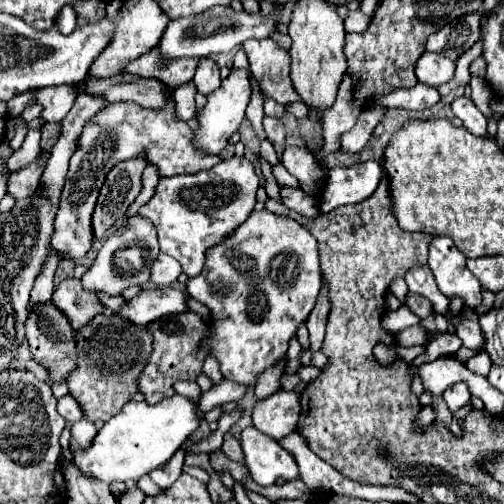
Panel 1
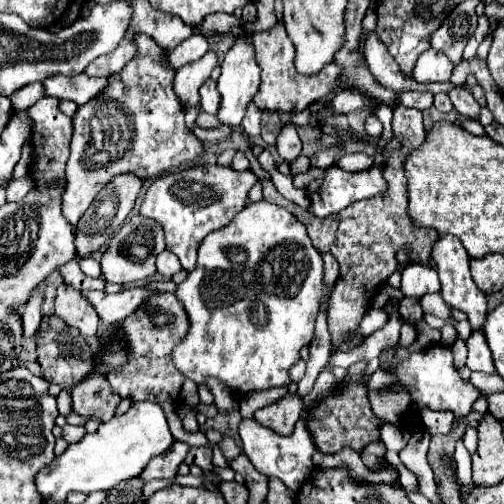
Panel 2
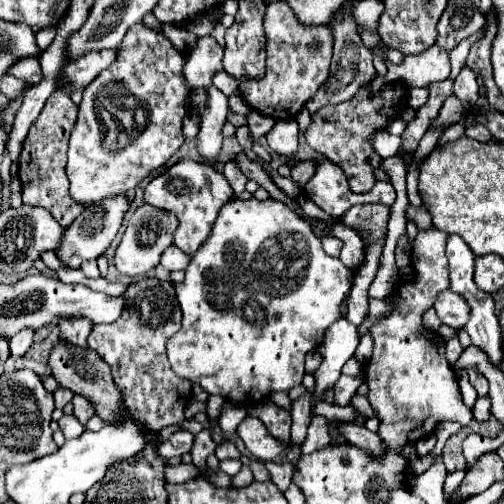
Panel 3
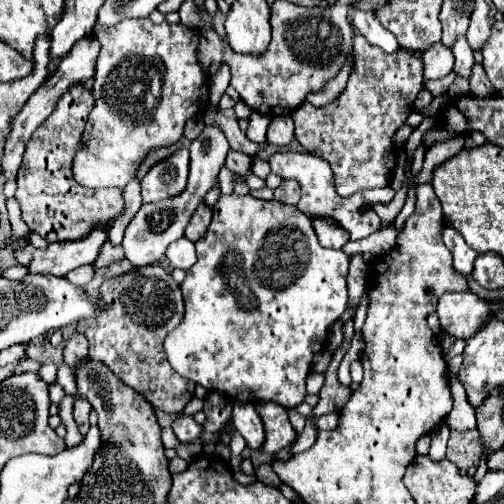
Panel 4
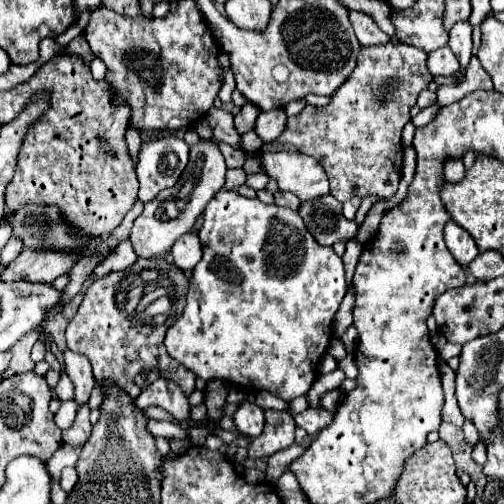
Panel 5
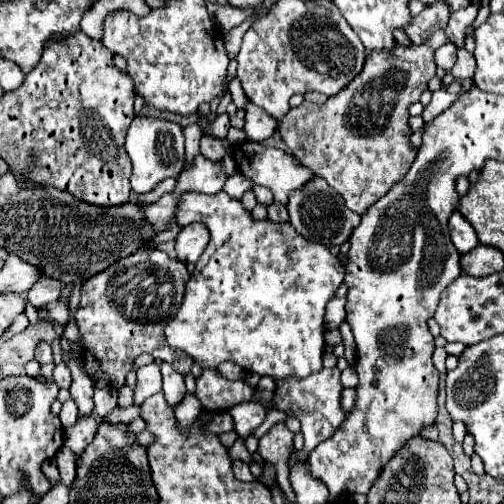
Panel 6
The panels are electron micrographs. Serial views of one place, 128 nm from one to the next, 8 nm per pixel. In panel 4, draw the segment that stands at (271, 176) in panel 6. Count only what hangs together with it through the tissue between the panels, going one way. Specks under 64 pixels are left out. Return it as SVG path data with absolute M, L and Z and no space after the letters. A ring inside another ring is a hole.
M292 150L274 152L268 162L270 162L274 174L278 174L284 180L296 180L300 184L302 196L300 196L300 204L298 206L300 206L302 212L306 212L308 216L328 214L328 216L336 218L340 222L340 226L348 230L350 240L352 241L370 236L380 228L381 224L381 220L374 210L361 215L360 208L364 204L370 204L370 202L390 202L394 198L394 190L390 186L388 188L376 188L376 190L364 190L364 192L356 192L356 194L352 194L348 198L340 198L336 194L336 190L334 190L332 168L328 166L328 162L318 158L318 156L314 156L314 154L308 154L308 152L292 152Z

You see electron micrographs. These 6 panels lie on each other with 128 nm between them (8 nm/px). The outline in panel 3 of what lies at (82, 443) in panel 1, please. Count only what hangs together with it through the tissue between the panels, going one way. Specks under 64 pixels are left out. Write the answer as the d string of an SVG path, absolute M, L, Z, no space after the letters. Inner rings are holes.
M64 414L64 416L58 420L58 424L60 424L60 430L64 432L66 440L78 438L78 436L84 432L84 426L82 426L74 416L66 416L66 414Z

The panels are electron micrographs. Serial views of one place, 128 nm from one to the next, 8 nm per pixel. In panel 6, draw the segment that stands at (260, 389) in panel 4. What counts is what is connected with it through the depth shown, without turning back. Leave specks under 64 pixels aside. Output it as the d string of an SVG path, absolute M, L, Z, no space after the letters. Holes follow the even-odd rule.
M182 192L178 196L178 202L176 202L176 222L180 226L186 226L190 222L202 222L208 226L210 230L210 244L206 246L206 250L202 252L202 256L198 258L196 262L196 270L192 272L188 284L186 284L186 294L184 294L184 300L182 300L182 306L178 310L178 314L172 318L172 322L166 326L166 340L172 348L176 350L184 350L188 352L194 362L198 362L202 368L216 368L220 362L226 362L226 360L232 360L236 362L238 366L242 366L244 370L248 372L258 372L260 376L272 376L274 380L282 380L282 378L288 378L288 376L296 376L296 378L304 378L312 372L318 372L322 368L322 350L324 350L324 308L326 308L326 302L334 296L336 288L342 284L344 280L344 266L340 264L340 260L336 256L330 254L330 250L324 246L324 244L312 244L308 240L304 240L294 228L292 224L288 222L282 222L282 224L272 224L268 220L252 220L250 212L246 212L242 208L242 204L238 200L232 200L226 192L218 192L218 194L212 194L212 196L204 196L200 192Z

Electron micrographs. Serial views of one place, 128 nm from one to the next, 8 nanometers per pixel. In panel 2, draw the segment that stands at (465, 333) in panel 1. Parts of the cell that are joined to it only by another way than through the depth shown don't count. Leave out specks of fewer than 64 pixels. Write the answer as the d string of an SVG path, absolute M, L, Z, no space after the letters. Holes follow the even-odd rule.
M474 332L466 340L466 346L468 346L466 366L470 370L478 370L478 372L484 372L484 374L496 374L494 364L492 364L492 354L490 354L490 348L488 348L482 332Z

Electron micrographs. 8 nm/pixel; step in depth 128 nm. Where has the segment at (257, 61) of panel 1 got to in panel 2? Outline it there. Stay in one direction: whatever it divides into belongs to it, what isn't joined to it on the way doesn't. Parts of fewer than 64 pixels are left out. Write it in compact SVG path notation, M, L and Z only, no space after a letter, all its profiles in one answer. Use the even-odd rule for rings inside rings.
M282 20L276 22L276 26L272 26L270 30L258 32L256 34L256 50L258 50L258 64L262 68L262 84L254 96L254 104L260 110L270 110L270 112L302 112L306 110L310 104L318 102L320 98L328 96L334 88L336 76L338 76L338 66L336 64L326 64L316 76L304 76L296 72L294 66L294 58L296 58L296 48L292 44L292 40L288 40L286 28L282 24Z

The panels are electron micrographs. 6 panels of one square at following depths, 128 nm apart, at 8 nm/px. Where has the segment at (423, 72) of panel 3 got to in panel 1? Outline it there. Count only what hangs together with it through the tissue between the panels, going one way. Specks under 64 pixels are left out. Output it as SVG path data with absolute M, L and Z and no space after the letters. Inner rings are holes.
M424 52L416 64L416 78L422 84L428 84L432 88L438 88L444 82L450 82L454 78L456 62L448 60L446 56L440 56L438 52Z

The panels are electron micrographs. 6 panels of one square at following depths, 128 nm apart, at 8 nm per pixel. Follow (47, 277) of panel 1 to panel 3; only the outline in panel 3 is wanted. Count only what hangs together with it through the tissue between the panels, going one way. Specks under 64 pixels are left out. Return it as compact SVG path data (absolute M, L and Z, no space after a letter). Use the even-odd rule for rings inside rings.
M22 330L20 334L16 334L12 340L10 340L10 358L20 358L26 354L26 350L30 348L32 344L32 336L34 332L32 330Z

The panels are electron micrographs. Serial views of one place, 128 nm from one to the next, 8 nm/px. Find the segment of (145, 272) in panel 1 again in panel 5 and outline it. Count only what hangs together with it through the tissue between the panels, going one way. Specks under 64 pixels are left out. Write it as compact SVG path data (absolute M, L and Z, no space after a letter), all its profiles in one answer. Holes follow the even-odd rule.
M200 140L198 144L194 144L190 148L190 162L188 162L186 170L182 172L180 180L172 188L160 192L160 196L156 196L156 200L146 202L144 212L134 220L134 226L130 232L130 242L134 244L134 250L138 252L138 256L156 258L156 256L168 252L172 248L174 240L178 240L182 234L190 232L196 218L202 214L206 204L212 200L212 196L216 196L216 192L220 192L224 188L224 174L226 174L224 156L220 154L214 140Z

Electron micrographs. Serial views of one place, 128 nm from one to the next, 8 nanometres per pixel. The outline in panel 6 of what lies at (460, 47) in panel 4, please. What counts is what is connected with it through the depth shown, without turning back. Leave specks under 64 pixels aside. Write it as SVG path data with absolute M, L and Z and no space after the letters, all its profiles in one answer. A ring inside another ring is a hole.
M470 4L468 8L462 8L462 10L456 10L456 12L450 14L450 20L448 20L448 26L446 26L446 34L450 36L450 40L456 46L464 44L464 30L466 30L466 26L470 26L474 22L476 12L478 12L478 8L474 4Z

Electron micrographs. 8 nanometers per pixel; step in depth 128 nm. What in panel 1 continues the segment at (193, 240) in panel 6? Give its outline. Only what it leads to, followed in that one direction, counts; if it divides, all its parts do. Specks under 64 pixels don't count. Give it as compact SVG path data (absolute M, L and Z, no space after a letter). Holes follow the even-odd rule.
M160 254L156 258L156 262L152 264L152 276L150 280L156 284L156 286L166 286L166 284L172 284L176 282L176 278L180 276L180 264L168 256L168 254Z

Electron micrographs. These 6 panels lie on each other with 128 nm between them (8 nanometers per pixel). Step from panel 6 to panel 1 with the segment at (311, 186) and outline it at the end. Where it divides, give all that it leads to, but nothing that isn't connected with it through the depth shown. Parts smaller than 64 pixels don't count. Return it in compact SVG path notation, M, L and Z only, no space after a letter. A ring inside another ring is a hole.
M322 280L320 286L320 294L316 298L316 306L308 316L306 328L310 332L310 350L312 352L320 352L322 348L322 340L324 340L324 332L326 332L326 320L328 320L328 312L330 312L330 300L328 300L328 282Z

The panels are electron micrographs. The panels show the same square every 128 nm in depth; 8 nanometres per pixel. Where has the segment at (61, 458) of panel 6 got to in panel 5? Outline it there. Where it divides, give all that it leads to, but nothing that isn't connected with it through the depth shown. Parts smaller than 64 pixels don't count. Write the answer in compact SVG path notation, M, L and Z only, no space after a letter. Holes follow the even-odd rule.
M72 466L64 468L64 472L62 472L62 480L60 480L60 484L62 484L64 492L70 492L70 490L74 488L76 480L78 480L78 474L76 474L76 468L72 468Z

